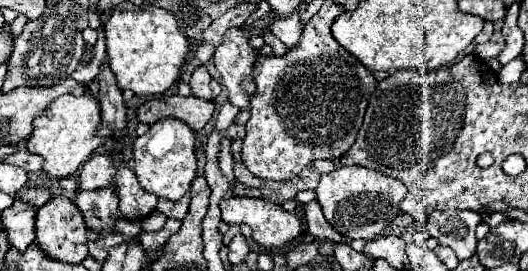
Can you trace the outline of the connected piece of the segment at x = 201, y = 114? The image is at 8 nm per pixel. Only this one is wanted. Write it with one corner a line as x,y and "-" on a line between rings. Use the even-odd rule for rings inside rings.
162,94
138,108
138,120
154,124
162,118
180,118
192,130
202,130
214,114
214,102
202,100
198,96
180,96
180,94

